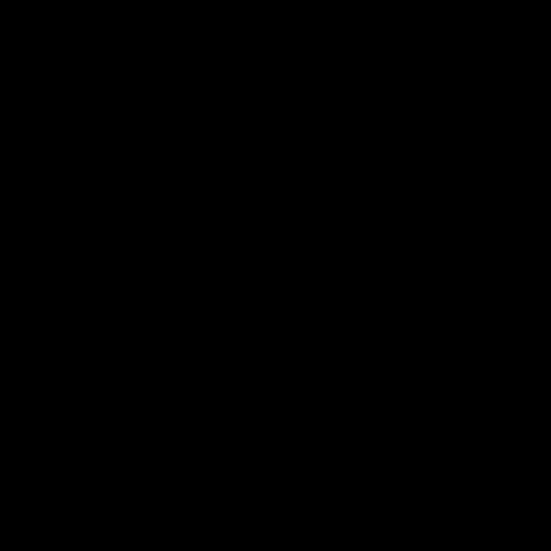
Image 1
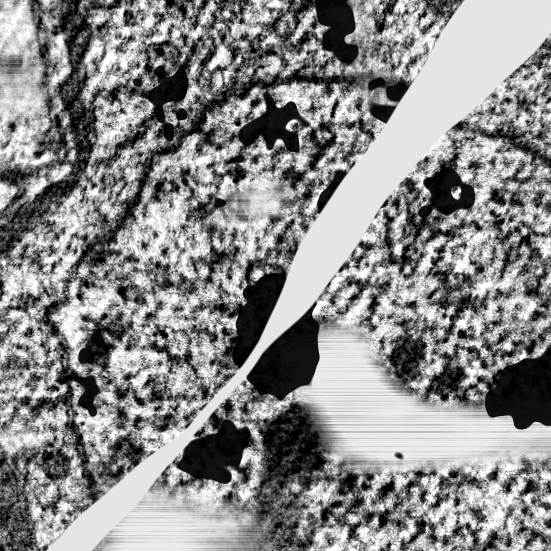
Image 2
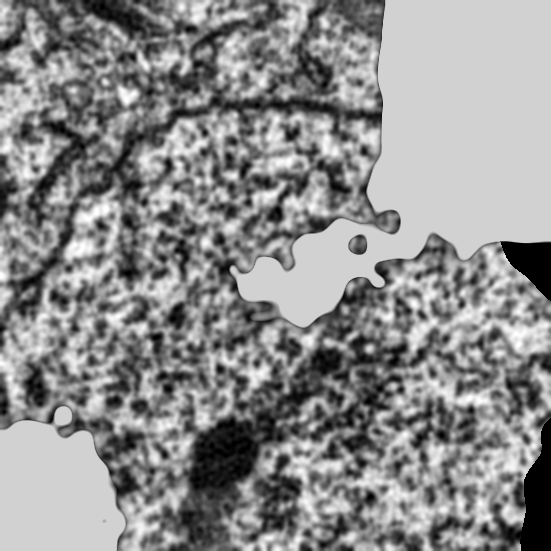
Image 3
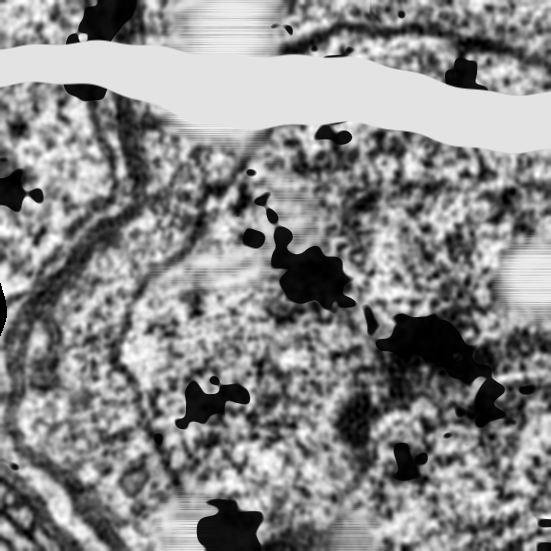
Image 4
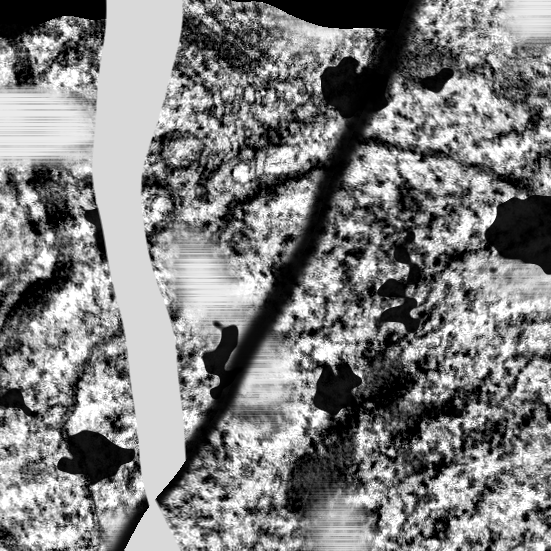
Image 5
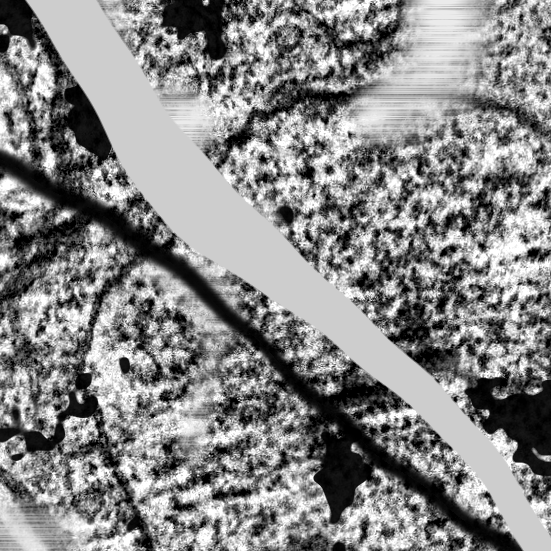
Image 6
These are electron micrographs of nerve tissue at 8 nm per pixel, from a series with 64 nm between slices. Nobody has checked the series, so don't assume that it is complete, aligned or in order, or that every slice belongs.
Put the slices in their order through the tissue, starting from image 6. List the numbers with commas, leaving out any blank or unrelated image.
6, 4, 5, 2, 3

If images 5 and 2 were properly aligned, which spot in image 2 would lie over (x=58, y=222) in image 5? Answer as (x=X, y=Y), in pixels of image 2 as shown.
(x=88, y=134)

